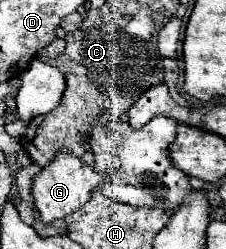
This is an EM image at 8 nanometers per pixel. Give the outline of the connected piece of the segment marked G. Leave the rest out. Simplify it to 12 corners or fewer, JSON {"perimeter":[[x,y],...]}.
{"perimeter":[[60,151],[32,183],[40,221],[74,213],[102,183]]}

